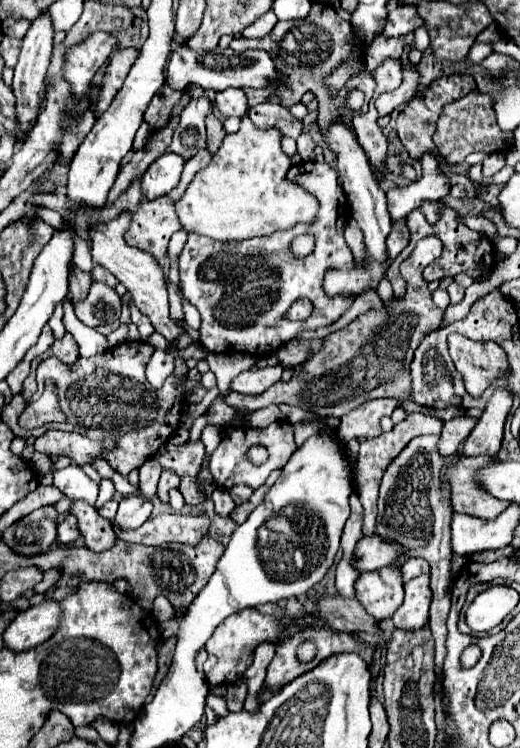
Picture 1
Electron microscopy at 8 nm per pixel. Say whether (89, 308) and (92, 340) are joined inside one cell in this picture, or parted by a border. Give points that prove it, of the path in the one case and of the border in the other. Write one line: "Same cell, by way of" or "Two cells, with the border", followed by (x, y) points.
Two cells, with the border (71, 298), (71, 304), (73, 304), (74, 308), (74, 315), (83, 324), (85, 324), (85, 326), (95, 328)

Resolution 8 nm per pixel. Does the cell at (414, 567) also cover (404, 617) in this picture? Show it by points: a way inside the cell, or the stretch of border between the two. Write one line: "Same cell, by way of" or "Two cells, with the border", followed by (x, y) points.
Two cells, with the border (404, 582), (408, 582), (409, 580), (412, 580), (413, 578), (420, 576), (421, 574), (430, 574)

